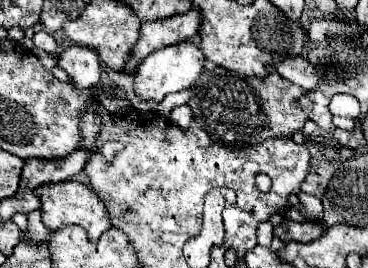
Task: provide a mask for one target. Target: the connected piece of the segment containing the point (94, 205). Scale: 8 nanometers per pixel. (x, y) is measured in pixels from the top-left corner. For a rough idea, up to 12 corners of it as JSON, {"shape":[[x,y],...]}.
{"shape":[[81,182],[43,184],[41,220],[51,230],[111,228],[103,200]]}

